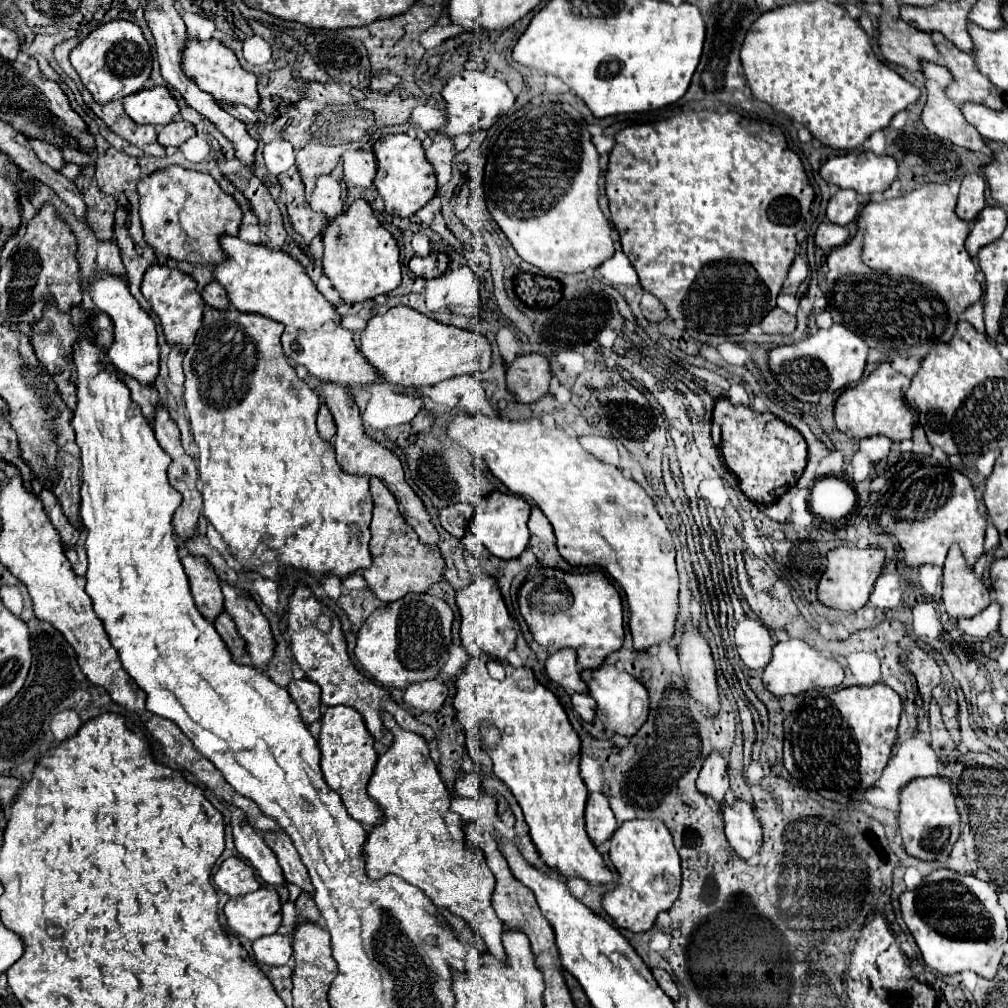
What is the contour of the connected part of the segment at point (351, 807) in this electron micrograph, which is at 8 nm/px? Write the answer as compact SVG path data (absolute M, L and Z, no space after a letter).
M329 706L321 718L321 734L319 734L319 750L321 750L321 770L325 776L325 782L331 790L335 790L347 812L365 828L375 826L379 822L381 810L375 806L375 802L367 796L367 782L373 774L373 766L377 762L377 750L375 750L375 738L367 732L363 724L363 716L355 712L355 708L345 706Z

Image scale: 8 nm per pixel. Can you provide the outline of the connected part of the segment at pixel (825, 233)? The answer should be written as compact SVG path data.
M823 222L817 232L815 232L815 244L823 250L831 250L837 246L843 246L849 240L849 230L845 226L833 224L833 222Z

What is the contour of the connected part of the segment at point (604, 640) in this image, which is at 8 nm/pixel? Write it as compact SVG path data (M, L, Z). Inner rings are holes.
M557 568L533 570L519 590L519 610L535 642L547 650L557 650L547 658L545 672L567 690L587 692L587 684L583 684L579 676L579 666L591 670L599 668L609 654L623 646L621 596L601 570L585 570L583 574L569 574Z

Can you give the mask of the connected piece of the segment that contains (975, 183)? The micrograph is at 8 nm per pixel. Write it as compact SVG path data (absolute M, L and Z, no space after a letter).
M967 174L961 180L959 202L957 202L957 216L973 222L975 216L985 208L985 180L979 174Z

